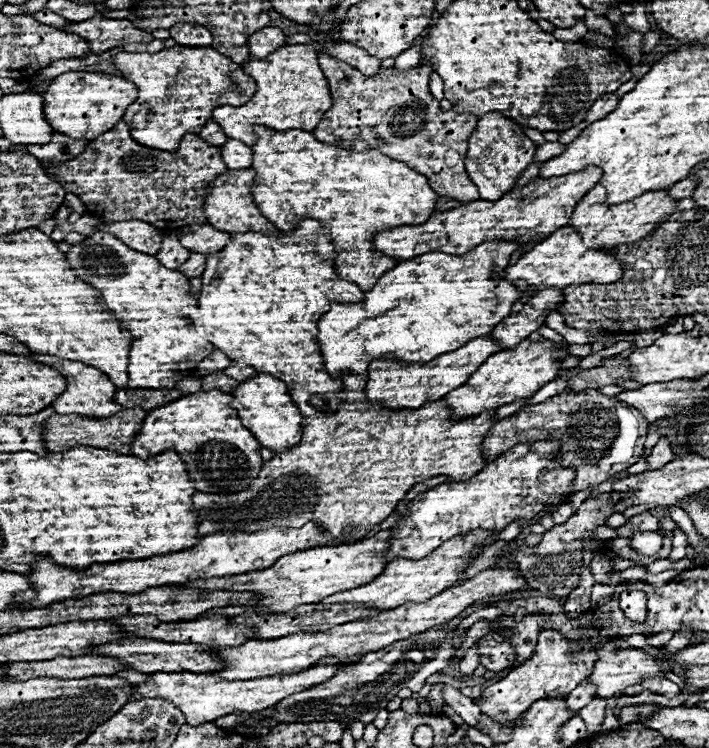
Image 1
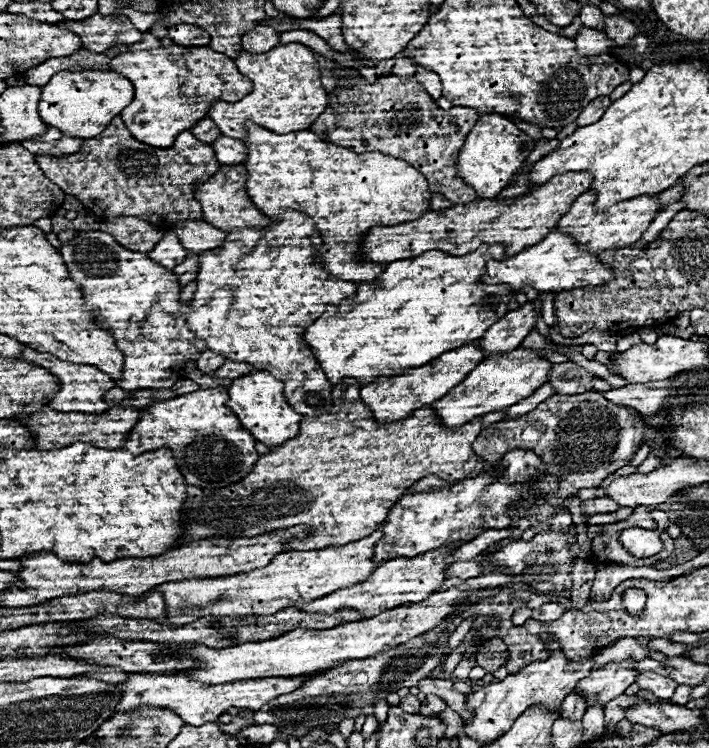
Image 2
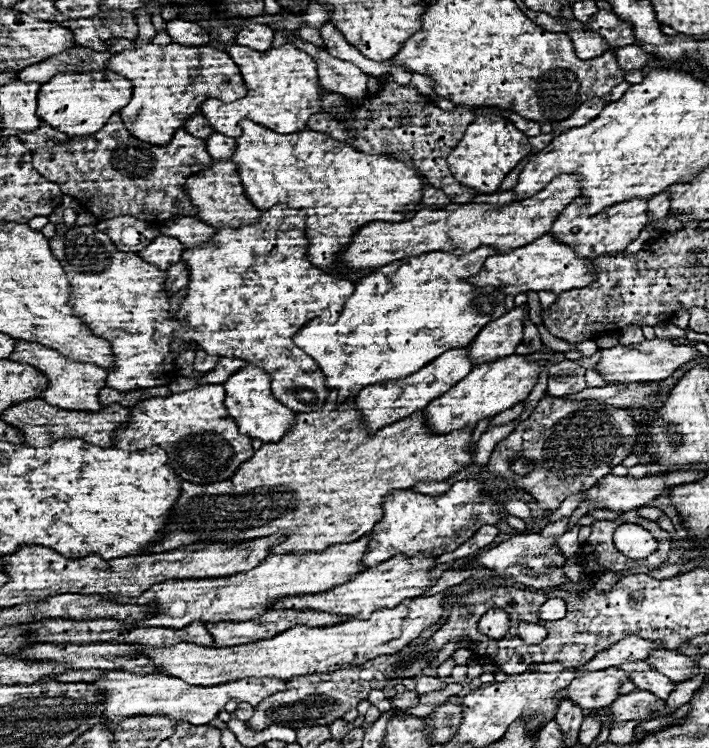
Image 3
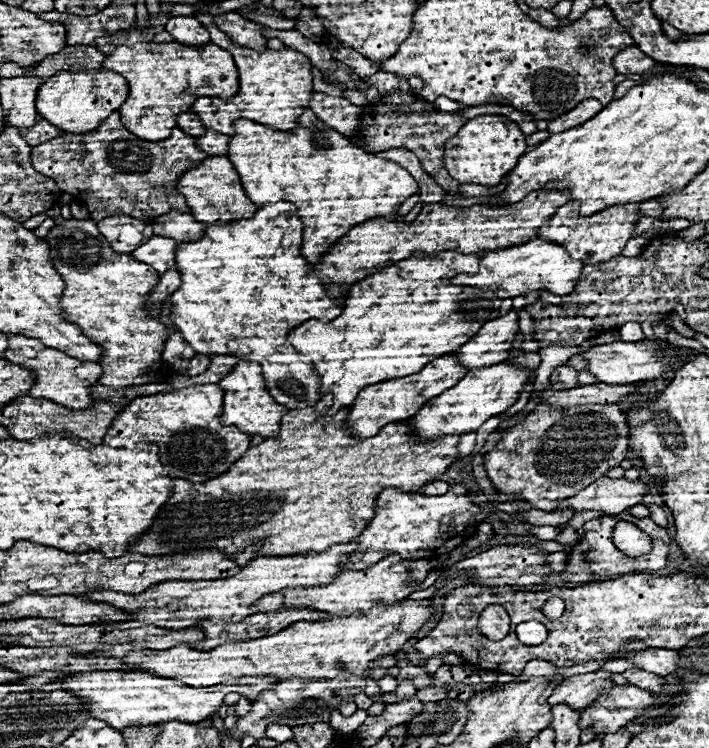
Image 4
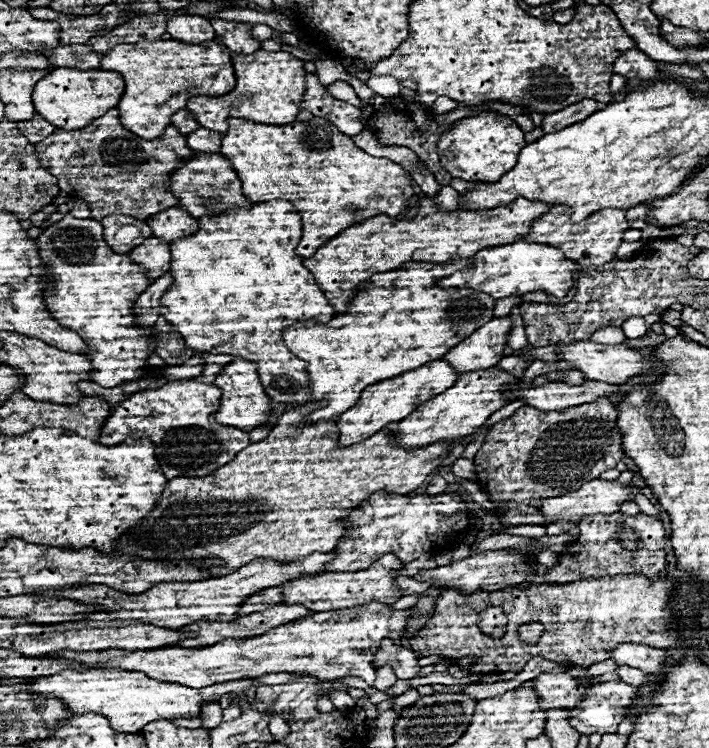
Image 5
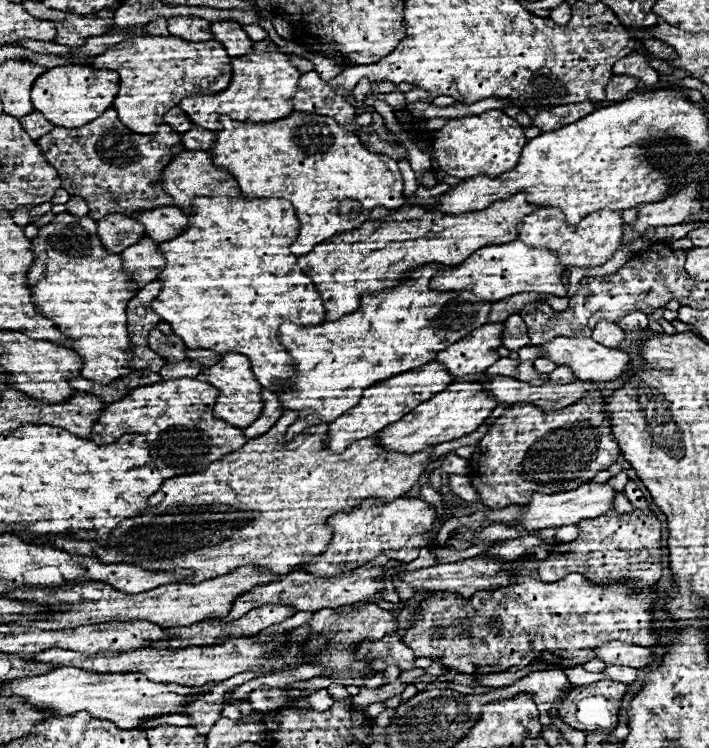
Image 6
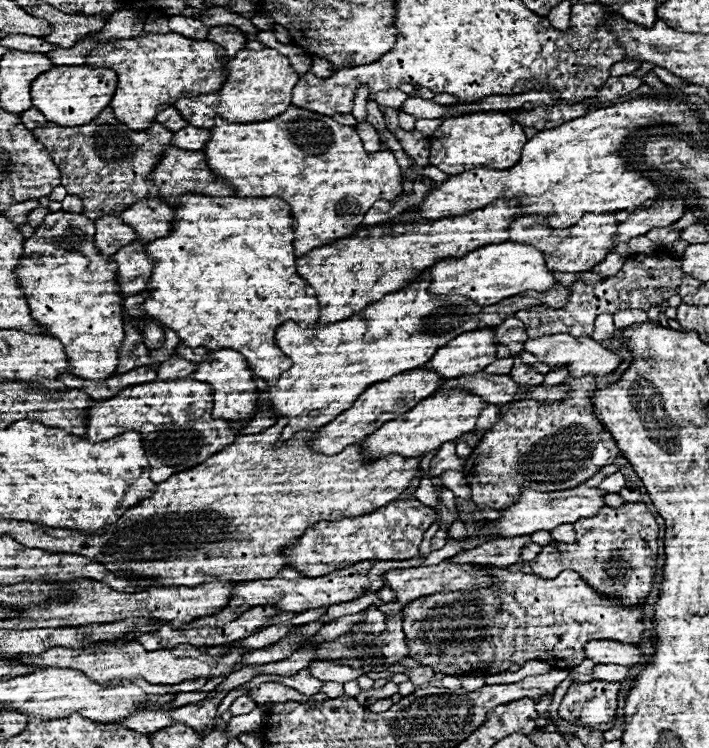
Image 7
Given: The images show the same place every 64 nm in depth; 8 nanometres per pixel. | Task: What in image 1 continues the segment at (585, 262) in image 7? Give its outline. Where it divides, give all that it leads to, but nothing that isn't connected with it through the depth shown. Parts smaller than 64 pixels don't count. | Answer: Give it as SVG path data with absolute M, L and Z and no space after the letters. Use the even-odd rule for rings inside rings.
M600 184L594 186L582 198L582 202L576 206L576 210L570 218L568 226L574 226L580 232L586 246L608 246L608 248L612 248L612 246L620 246L620 244L638 242L644 236L648 236L652 230L656 230L658 222L662 222L666 216L670 216L678 204L678 200L670 198L668 188L656 190L656 192L644 192L638 198L624 202L624 204L616 204L616 206L608 206L604 202L604 198L606 198L604 186L600 186Z

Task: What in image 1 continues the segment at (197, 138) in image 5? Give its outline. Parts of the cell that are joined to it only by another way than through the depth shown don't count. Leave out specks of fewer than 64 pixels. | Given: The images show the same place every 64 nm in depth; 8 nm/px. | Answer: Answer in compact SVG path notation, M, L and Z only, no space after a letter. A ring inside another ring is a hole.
M228 140L222 148L222 160L226 162L226 166L230 170L246 170L246 168L252 168L252 148L244 146L242 142L238 140Z

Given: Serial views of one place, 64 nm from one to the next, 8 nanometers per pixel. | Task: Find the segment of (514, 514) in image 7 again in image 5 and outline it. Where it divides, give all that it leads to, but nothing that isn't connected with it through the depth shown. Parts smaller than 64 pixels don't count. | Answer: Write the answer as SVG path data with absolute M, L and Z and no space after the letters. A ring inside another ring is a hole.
M592 480L580 490L558 496L544 498L540 512L552 520L568 520L572 516L594 516L594 514L614 514L620 512L624 502L634 502L632 484L620 484L618 480Z

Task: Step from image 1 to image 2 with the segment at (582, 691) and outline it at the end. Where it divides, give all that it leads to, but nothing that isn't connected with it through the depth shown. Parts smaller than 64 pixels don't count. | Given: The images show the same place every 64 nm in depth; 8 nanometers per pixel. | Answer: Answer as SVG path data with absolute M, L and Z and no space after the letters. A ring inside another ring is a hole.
M576 690L562 702L562 718L564 720L580 720L582 718L582 714L584 714L584 710L586 710L586 706L588 704L584 704L584 700L582 700L582 696L580 694L576 694Z

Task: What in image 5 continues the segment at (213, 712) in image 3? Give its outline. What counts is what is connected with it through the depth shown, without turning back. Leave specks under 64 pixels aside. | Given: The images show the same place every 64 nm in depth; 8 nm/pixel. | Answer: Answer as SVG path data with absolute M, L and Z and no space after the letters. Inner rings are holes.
M64 670L60 674L54 676L42 676L36 678L30 684L30 692L48 696L54 694L58 698L62 698L68 704L68 710L74 714L100 714L106 716L110 720L110 724L114 726L114 730L120 732L138 732L142 730L146 724L154 722L154 720L174 720L174 718L198 718L202 712L202 706L206 702L216 702L220 700L224 694L228 692L244 692L252 686L260 686L250 678L244 680L236 680L236 682L226 682L224 686L206 686L204 690L196 690L196 688L188 688L188 686L180 686L174 682L156 682L152 678L148 678L146 674L140 672L128 672L128 670L86 670L86 672L78 672L78 670Z

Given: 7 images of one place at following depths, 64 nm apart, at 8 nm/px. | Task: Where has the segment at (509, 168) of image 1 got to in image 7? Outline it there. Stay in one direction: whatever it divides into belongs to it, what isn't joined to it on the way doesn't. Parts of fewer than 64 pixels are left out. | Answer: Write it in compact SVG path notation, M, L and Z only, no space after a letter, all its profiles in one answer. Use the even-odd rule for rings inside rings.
M498 110L448 118L430 136L430 164L450 176L462 174L464 170L472 170L476 166L504 170L516 166L526 142L528 138L524 136L522 124L518 124L508 114L502 114Z

